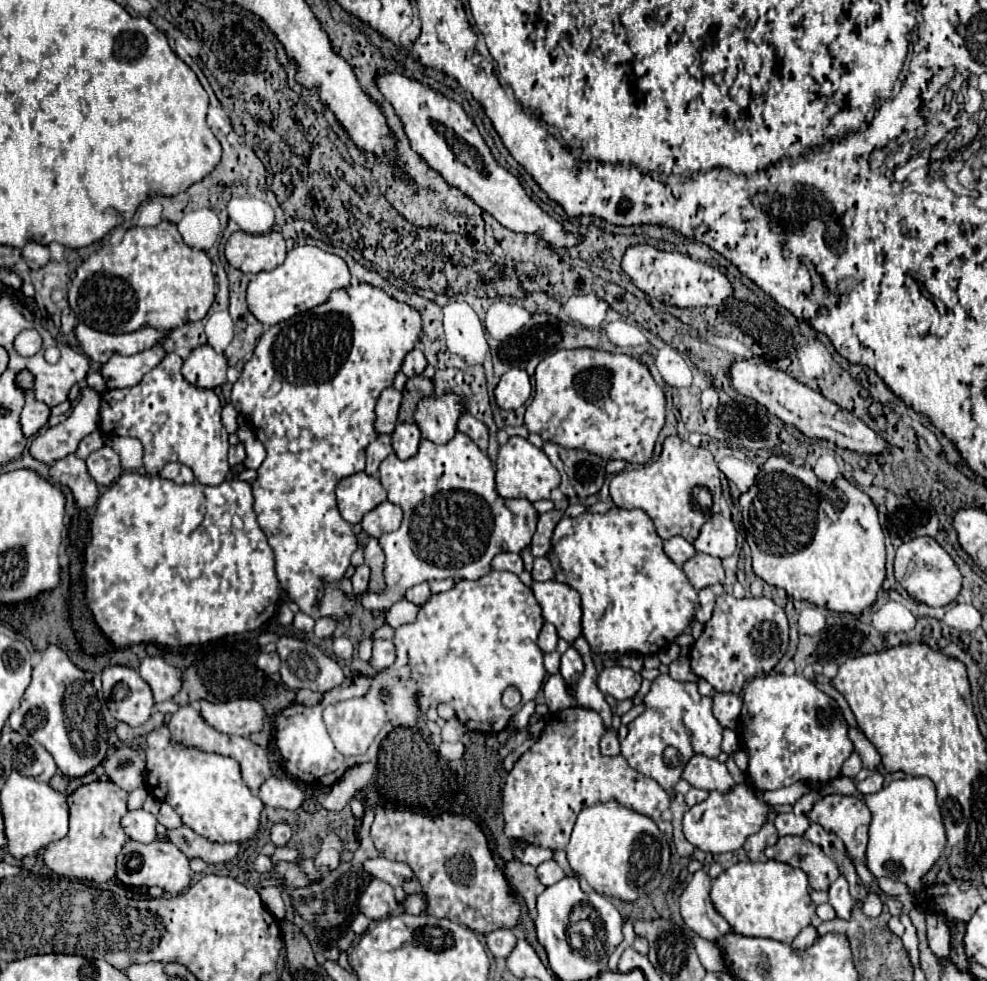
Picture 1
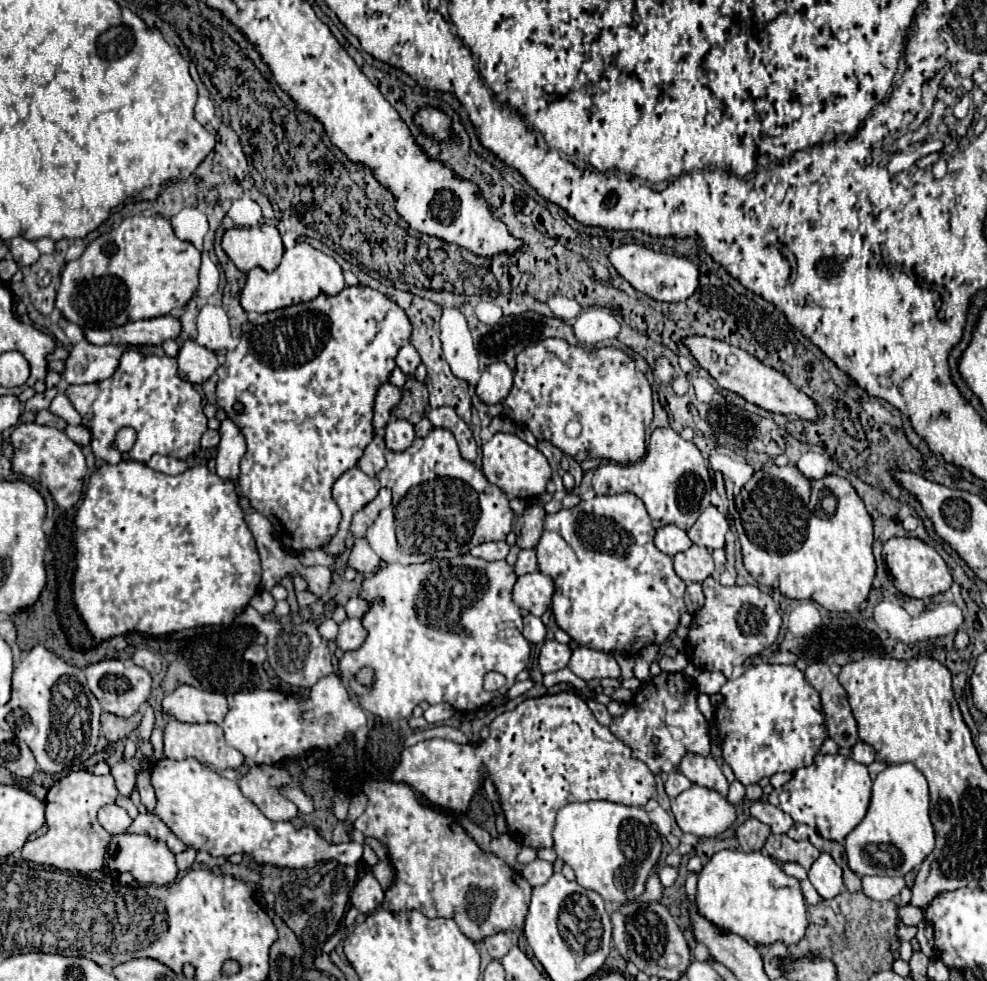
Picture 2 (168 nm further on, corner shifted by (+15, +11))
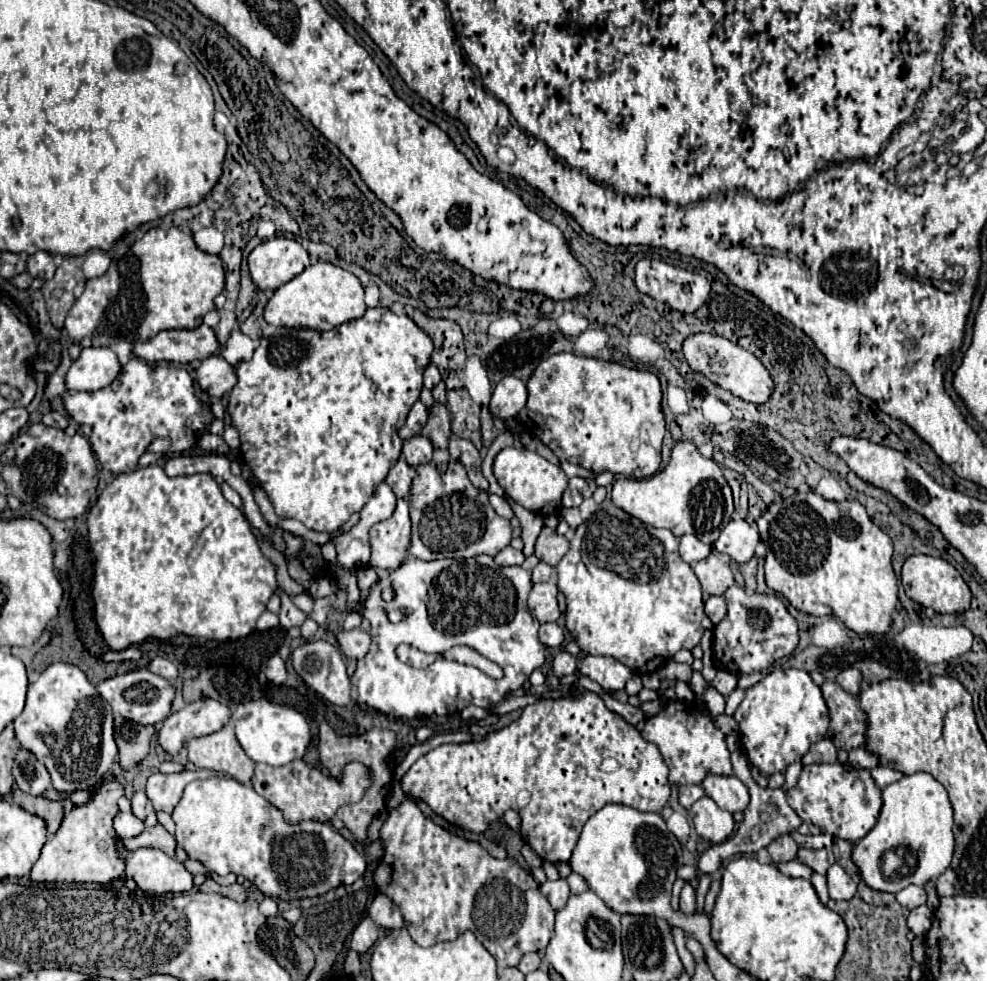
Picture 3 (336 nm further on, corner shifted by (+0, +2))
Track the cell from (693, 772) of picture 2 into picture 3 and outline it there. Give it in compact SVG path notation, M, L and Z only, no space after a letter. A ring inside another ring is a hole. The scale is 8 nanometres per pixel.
M709 775L703 781L703 789L721 809L727 809L729 813L743 811L749 805L749 791L735 775L731 777Z

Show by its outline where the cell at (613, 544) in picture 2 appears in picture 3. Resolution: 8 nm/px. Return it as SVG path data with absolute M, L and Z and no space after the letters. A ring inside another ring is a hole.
M609 507L609 509L601 509L597 511L591 519L587 519L583 525L577 527L575 537L571 541L571 549L569 553L561 559L561 563L555 567L557 575L559 575L559 591L565 595L567 599L567 611L565 611L565 627L567 631L573 635L575 643L589 655L609 655L615 657L617 661L621 661L623 665L627 665L633 673L637 675L645 675L645 673L653 673L657 671L661 665L665 665L679 649L693 649L695 645L699 645L699 639L703 635L703 627L701 627L701 619L705 617L703 613L703 599L701 599L701 585L693 573L693 569L681 561L679 551L677 551L679 539L669 531L669 529L657 529L651 525L645 525L643 521L627 515L625 511L617 509L617 507Z

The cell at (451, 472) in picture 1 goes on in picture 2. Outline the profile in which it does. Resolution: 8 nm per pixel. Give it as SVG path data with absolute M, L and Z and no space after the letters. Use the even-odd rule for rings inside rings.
M432 428L424 438L416 436L412 446L402 452L388 450L386 466L376 474L376 478L380 486L392 490L392 516L388 516L388 510L384 510L368 528L366 540L384 566L394 562L418 564L434 558L454 558L460 554L468 554L470 548L476 544L506 540L508 532L512 530L514 512L510 508L508 496L494 484L488 484L482 470L462 458L452 432L448 432L446 428Z

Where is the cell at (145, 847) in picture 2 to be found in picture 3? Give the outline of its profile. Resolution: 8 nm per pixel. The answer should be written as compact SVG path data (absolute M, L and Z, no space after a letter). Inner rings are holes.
M137 849L127 857L127 877L151 895L183 893L193 889L191 873L159 849Z

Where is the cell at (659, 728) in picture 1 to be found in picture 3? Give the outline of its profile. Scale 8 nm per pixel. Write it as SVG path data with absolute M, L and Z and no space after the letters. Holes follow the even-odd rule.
M669 701L663 709L649 717L643 727L643 737L655 743L669 767L669 783L675 785L699 785L707 775L731 775L729 749L725 745L725 735L715 727L711 715L705 711L703 703L683 703Z

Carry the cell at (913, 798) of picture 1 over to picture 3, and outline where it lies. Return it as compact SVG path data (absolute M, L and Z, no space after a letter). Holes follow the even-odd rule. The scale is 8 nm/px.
M929 773L903 775L899 781L883 789L883 807L875 827L855 843L851 853L853 863L859 867L861 879L877 891L899 893L907 885L925 885L929 879L939 877L953 859L953 807L945 787ZM889 849L905 849L905 863L911 865L911 873L905 877L883 875L883 853Z

